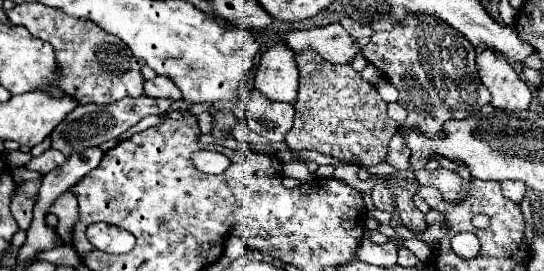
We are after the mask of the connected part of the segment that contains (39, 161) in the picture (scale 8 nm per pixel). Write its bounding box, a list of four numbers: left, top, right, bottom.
[25,147,65,175]

